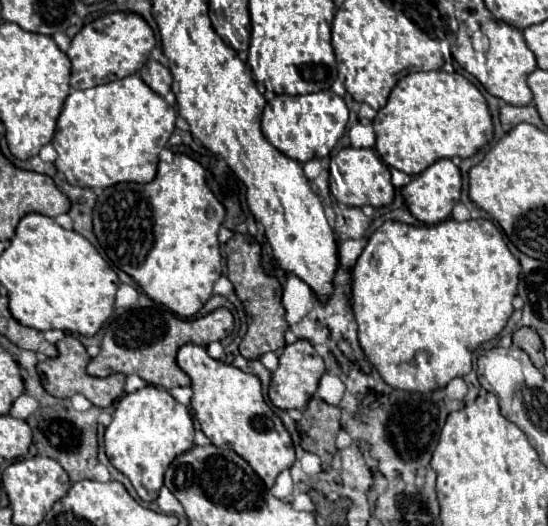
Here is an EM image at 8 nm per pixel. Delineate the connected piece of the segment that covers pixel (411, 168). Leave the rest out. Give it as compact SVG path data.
M418 71L402 77L372 125L376 131L374 149L380 159L408 175L422 173L438 159L472 157L494 135L484 95L466 77L444 71Z

